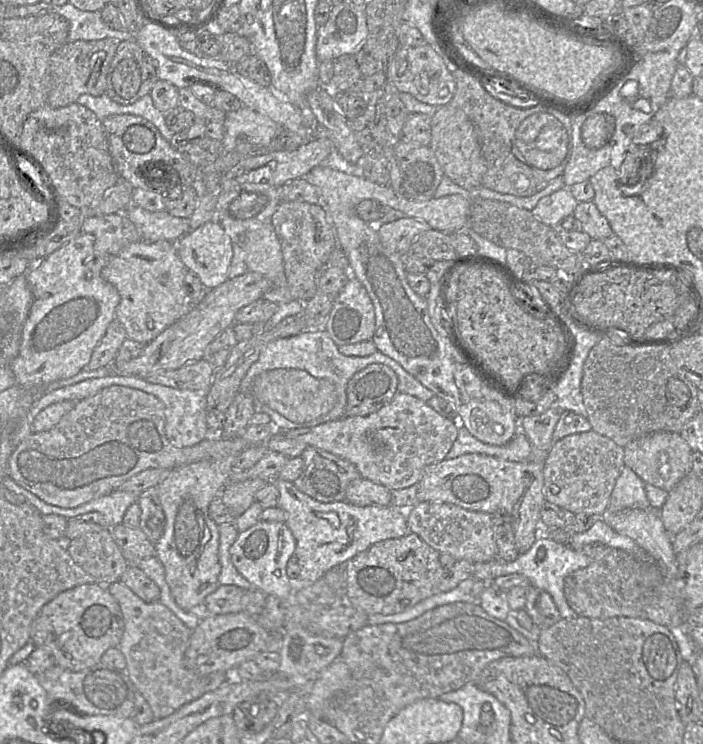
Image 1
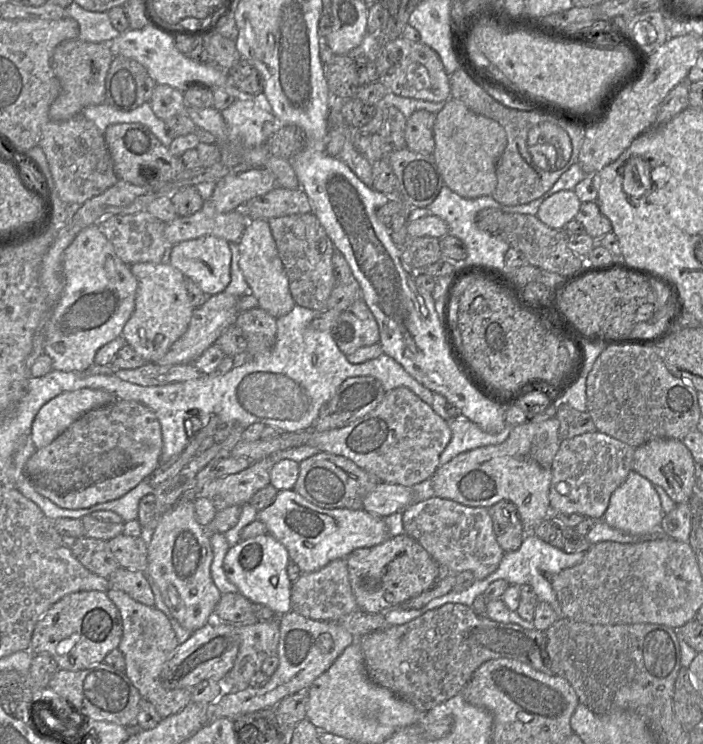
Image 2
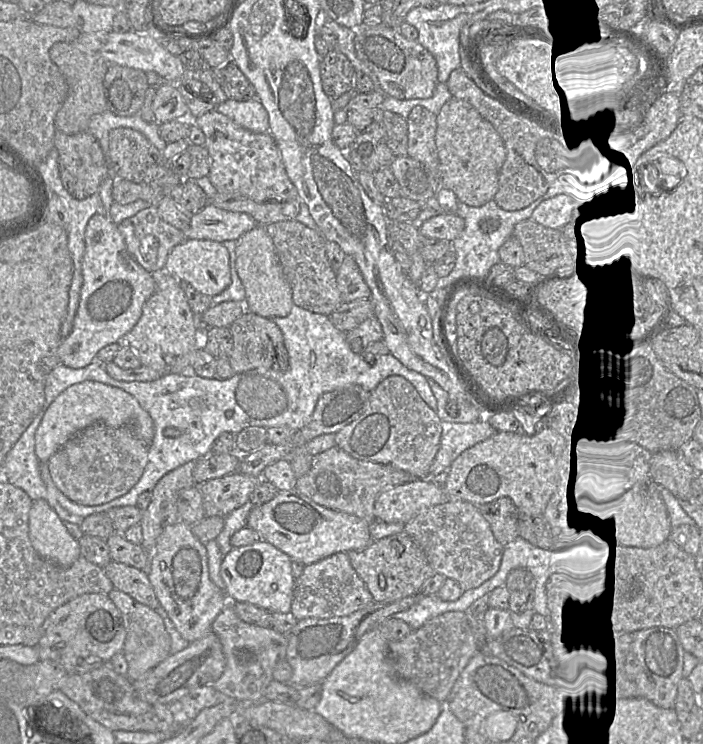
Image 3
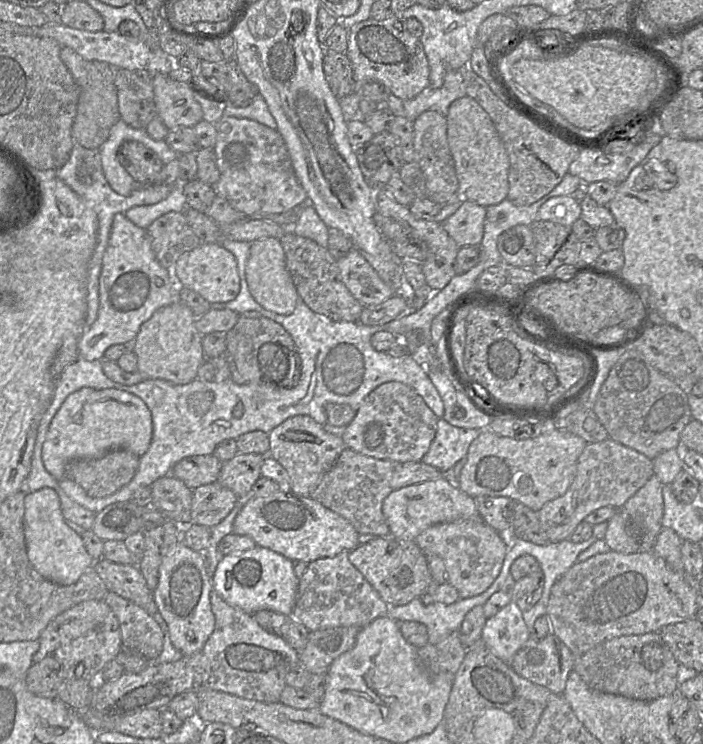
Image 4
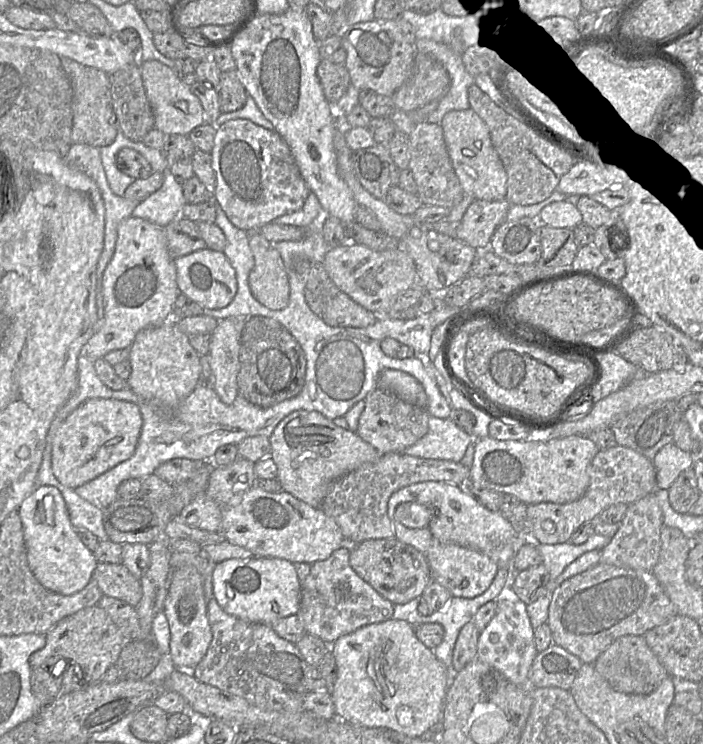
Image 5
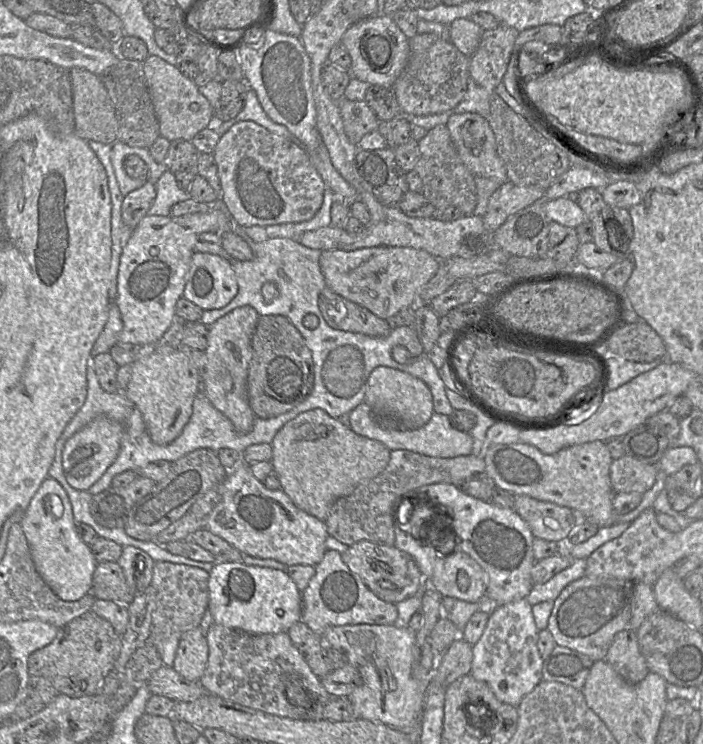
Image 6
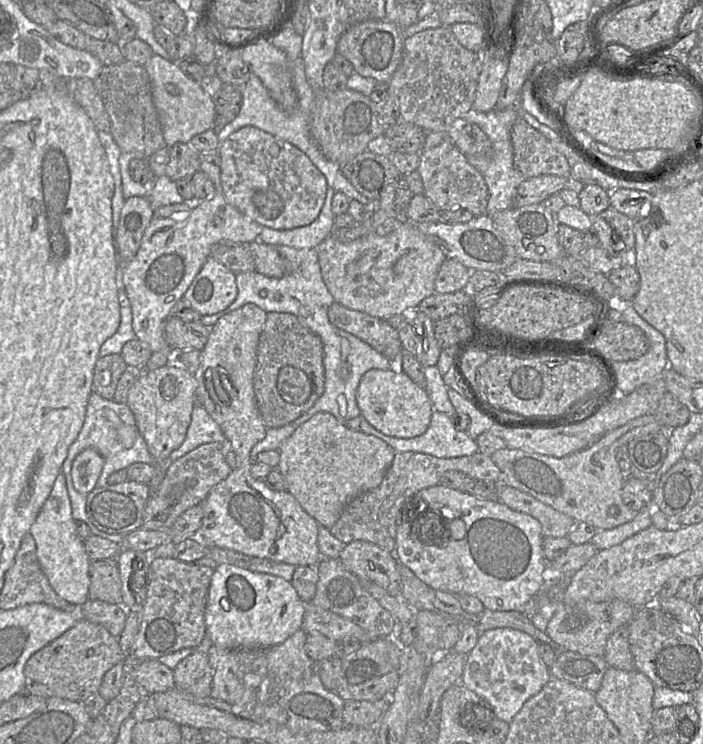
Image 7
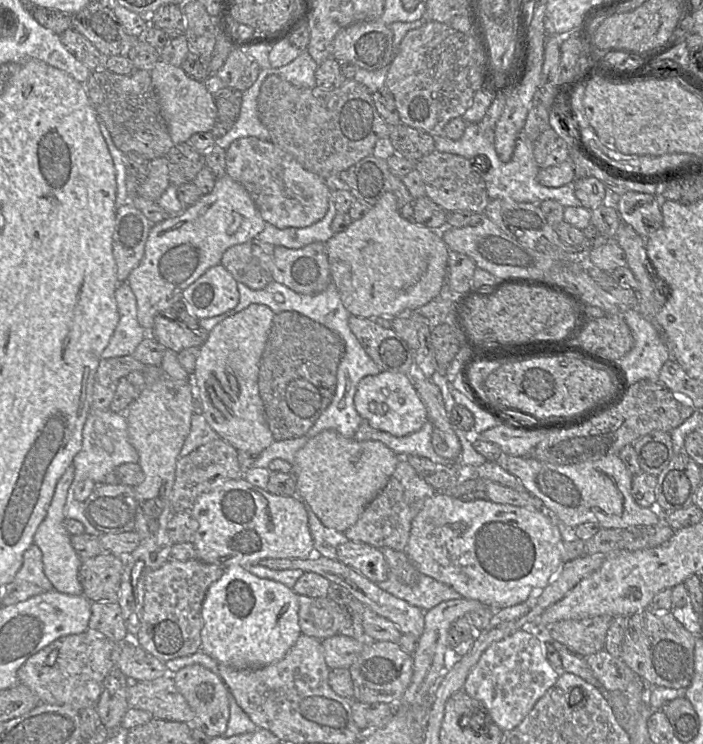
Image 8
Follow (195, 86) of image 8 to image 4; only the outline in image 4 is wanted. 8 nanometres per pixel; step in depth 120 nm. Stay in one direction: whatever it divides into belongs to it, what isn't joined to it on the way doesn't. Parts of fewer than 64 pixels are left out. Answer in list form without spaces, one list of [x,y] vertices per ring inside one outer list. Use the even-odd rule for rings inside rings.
[[[168,74],[152,77],[156,115],[169,129],[194,127],[202,121],[203,112],[188,83],[172,80]]]

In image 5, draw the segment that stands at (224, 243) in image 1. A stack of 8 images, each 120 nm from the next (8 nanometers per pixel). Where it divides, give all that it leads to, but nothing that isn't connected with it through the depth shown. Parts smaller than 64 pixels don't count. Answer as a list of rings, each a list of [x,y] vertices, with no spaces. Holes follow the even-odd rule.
[[[205,248],[174,260],[180,293],[204,309],[221,309],[233,301],[238,287],[236,272],[223,252]]]

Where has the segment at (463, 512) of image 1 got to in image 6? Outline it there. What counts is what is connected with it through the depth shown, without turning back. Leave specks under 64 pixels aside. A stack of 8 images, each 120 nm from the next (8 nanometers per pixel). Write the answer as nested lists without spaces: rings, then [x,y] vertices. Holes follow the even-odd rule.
[[[457,552],[442,554],[428,581],[442,597],[478,602],[486,596],[487,574],[469,555]]]

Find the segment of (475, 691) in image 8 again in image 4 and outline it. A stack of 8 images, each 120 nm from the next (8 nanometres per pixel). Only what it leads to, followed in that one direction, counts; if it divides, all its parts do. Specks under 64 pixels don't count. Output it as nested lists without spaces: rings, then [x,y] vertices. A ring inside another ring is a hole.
[[[511,601],[487,619],[481,638],[495,656],[511,666],[514,655],[530,637],[523,612]]]

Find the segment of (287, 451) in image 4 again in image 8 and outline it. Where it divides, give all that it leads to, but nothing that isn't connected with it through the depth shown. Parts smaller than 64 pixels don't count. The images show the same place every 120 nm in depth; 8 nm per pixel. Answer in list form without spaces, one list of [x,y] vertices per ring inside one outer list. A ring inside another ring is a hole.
[[[324,430],[310,438],[296,453],[292,474],[296,481],[297,496],[311,507],[326,527],[344,532],[358,521],[367,505],[384,489],[400,458],[378,440],[357,441],[335,430]]]

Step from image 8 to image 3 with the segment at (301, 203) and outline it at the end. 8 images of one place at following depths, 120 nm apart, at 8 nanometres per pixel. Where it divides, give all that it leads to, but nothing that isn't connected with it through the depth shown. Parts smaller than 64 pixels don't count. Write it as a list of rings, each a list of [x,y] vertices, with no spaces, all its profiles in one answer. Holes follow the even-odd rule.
[[[217,110],[192,120],[205,134],[204,147],[210,155],[208,178],[217,192],[240,195],[258,203],[298,199],[298,191],[286,173],[280,151],[269,132],[251,132]]]

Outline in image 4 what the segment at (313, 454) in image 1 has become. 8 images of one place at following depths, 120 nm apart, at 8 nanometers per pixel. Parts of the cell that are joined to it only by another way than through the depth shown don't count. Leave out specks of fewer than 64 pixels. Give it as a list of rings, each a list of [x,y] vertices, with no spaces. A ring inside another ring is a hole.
[[[346,448],[324,474],[311,498],[348,520],[360,535],[388,537],[391,530],[383,514],[383,502],[386,497],[400,488],[444,476],[442,471],[423,461],[397,462],[376,459]]]

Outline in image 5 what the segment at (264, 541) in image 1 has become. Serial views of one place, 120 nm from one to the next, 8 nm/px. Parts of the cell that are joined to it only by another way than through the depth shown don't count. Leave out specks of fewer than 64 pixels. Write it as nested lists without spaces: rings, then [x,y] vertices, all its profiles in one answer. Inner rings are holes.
[[[276,557],[228,559],[215,565],[214,597],[228,614],[240,619],[271,625],[278,619],[298,614],[301,581],[292,562]]]

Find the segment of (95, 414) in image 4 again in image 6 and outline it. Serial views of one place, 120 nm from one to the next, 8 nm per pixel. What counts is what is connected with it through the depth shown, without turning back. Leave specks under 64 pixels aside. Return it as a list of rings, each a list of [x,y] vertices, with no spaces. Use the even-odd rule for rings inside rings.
[[[98,417],[66,441],[62,465],[66,480],[73,488],[88,491],[103,476],[118,456],[123,430],[121,423],[107,417]]]

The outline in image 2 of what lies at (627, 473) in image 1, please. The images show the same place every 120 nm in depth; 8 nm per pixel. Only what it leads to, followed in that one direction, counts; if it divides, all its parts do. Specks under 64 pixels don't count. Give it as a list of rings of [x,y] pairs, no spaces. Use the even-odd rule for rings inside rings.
[[[632,470],[625,482],[611,495],[604,521],[611,527],[631,535],[645,535],[659,531],[665,513],[654,484]]]

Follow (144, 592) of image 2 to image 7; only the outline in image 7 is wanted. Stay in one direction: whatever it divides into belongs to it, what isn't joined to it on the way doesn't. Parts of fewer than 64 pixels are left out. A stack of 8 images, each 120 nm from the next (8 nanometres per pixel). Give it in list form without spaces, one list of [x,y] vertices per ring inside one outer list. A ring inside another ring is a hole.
[[[116,558],[91,561],[89,575],[89,599],[122,604],[122,581]]]

